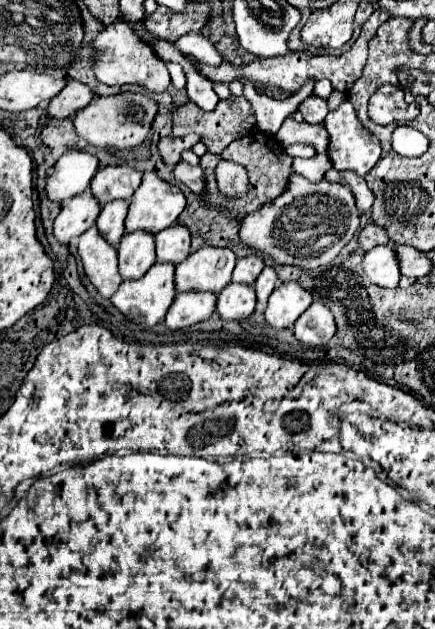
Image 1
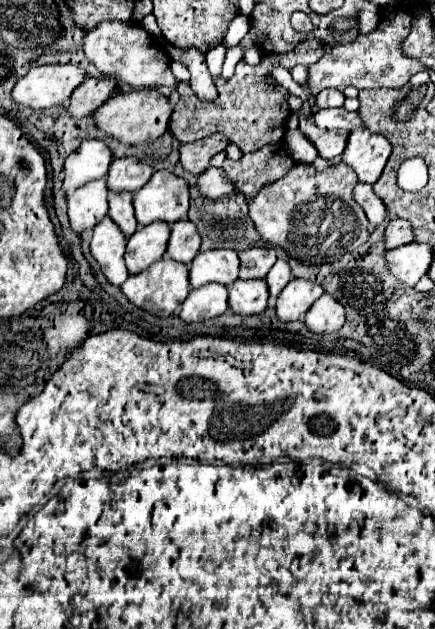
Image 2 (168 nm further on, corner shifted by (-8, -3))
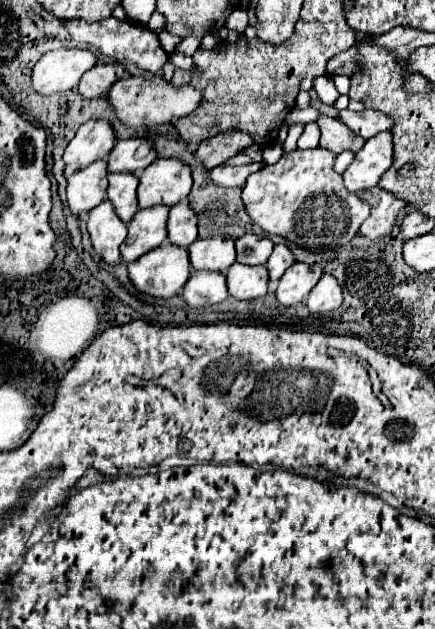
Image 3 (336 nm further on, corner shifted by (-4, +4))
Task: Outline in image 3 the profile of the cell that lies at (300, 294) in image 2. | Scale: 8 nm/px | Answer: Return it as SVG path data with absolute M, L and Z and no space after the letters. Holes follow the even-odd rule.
M294 263L286 269L286 273L280 279L280 285L276 289L276 299L284 307L292 307L302 303L312 287L322 277L322 269L318 265L306 265L306 263Z

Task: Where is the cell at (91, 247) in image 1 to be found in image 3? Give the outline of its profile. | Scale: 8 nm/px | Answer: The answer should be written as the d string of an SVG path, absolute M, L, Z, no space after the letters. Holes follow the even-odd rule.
M102 201L98 207L90 211L88 217L88 233L92 247L108 265L120 263L120 243L126 237L126 225L116 217L112 205Z

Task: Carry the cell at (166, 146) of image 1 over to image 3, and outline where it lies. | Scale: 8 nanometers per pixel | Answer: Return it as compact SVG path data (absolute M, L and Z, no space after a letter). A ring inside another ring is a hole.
M224 131L224 133L218 133L218 135L202 141L196 147L194 157L198 161L202 161L202 165L206 169L212 169L212 167L222 165L228 157L236 155L242 147L248 147L248 145L252 145L252 137L248 137L248 133Z

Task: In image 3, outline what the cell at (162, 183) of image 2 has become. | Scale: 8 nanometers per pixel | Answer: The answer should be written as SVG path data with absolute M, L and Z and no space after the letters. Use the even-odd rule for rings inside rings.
M156 159L138 181L138 209L184 203L192 187L190 167L176 159Z

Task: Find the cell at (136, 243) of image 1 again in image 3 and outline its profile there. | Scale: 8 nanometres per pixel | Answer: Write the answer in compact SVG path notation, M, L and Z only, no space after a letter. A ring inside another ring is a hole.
M164 205L138 211L128 223L128 237L120 245L122 259L126 263L132 263L144 253L156 249L166 239L166 219L168 209L164 209Z

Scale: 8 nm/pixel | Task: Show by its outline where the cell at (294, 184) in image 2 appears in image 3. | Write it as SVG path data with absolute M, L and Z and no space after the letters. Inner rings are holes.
M322 147L306 151L296 149L284 153L278 163L264 165L260 171L252 173L242 189L242 199L252 221L266 233L294 241L312 253L338 249L352 241L362 221L370 215L370 205L344 187L342 175L334 171L334 161L336 155ZM326 193L340 193L338 203L324 201ZM326 203L328 209L324 209Z

